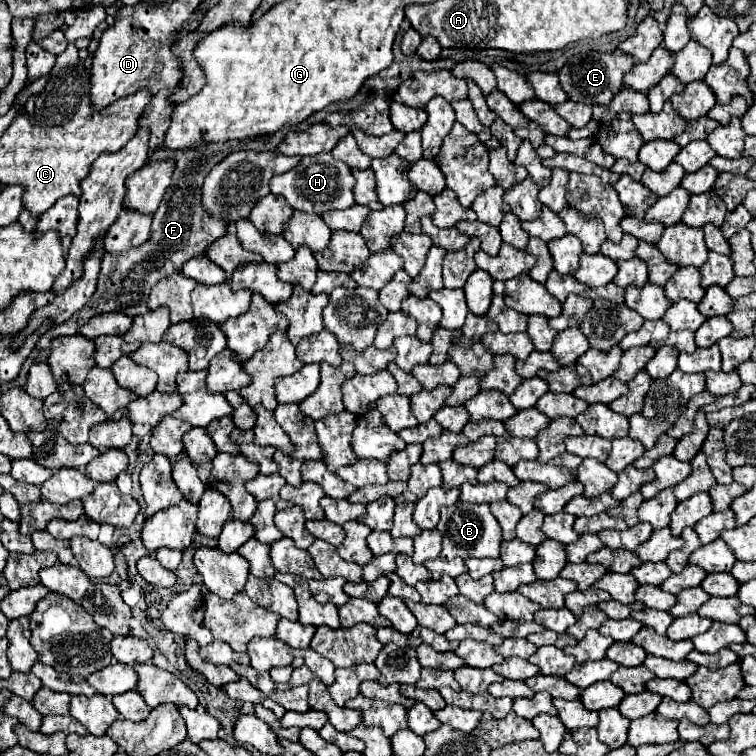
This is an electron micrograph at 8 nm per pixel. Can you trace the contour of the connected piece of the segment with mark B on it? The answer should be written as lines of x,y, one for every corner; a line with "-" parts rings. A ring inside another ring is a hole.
458,501
456,505
444,507
440,523
436,527
442,535
442,553
440,559
450,561
454,557
470,559
470,557
500,557
502,533
496,517
490,511
490,505
472,505

